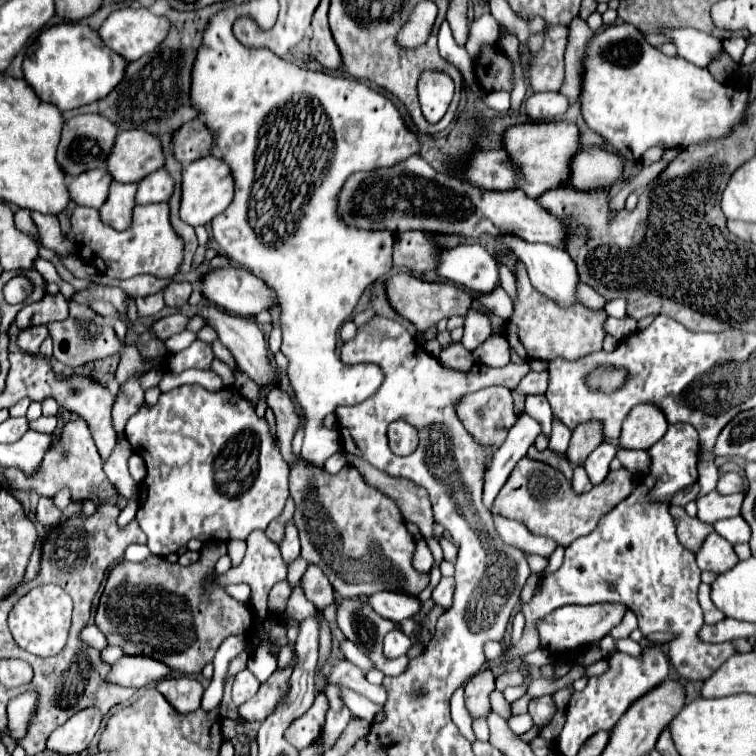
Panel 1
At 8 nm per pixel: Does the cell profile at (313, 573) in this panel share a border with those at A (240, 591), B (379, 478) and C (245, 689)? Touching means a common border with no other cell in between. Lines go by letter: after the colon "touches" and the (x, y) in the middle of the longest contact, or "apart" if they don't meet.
A: apart
B: apart
C: apart

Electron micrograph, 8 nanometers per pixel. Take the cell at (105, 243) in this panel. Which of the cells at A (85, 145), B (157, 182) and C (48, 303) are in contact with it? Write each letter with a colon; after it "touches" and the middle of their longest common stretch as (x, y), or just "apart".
A: apart
B: touches (151, 203)
C: apart

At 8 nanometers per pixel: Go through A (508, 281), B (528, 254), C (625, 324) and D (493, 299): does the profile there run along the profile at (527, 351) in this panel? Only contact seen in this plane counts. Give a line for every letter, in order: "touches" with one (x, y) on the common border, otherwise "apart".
A: touches (515, 287)
B: touches (540, 292)
C: touches (604, 326)
D: touches (512, 311)

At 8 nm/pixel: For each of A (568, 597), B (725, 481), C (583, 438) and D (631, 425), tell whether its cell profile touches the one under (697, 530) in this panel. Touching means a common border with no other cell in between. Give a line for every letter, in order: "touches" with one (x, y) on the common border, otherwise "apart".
A: touches (676, 531)
B: apart
C: apart
D: apart

